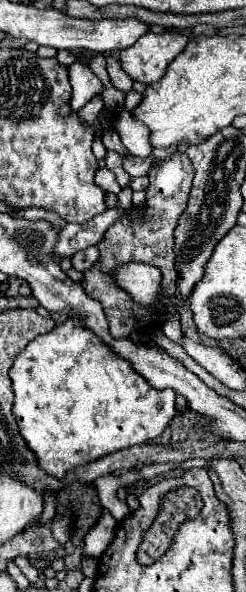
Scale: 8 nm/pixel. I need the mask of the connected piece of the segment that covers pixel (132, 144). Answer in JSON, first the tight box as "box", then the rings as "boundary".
{"box":[115,111,153,157],"boundary":[[[121,111],[115,119],[115,131],[119,133],[123,145],[137,157],[149,157],[153,147],[149,145],[149,129],[135,121],[129,111]]]}

